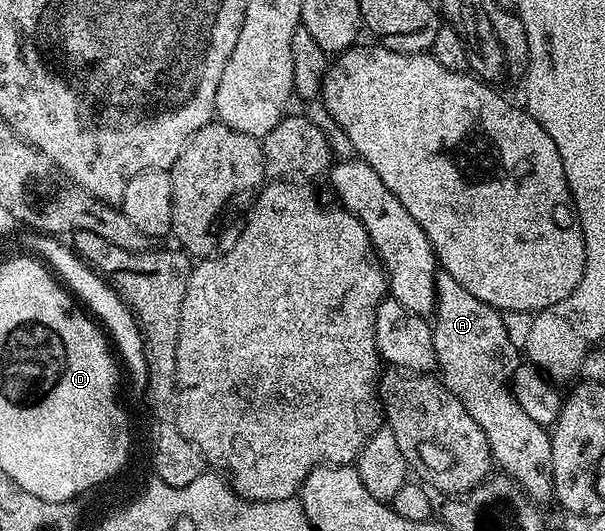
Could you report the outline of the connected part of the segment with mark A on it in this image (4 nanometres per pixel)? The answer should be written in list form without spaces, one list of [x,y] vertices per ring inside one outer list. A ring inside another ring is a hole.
[[[443,272],[437,273],[436,276],[436,308],[434,311],[434,325],[432,327],[432,335],[434,336],[434,352],[436,353],[436,364],[438,367],[439,377],[442,379],[445,388],[450,392],[454,392],[454,396],[458,396],[458,400],[462,400],[462,408],[466,408],[466,412],[470,412],[470,416],[474,416],[474,424],[478,424],[478,428],[482,428],[482,432],[486,432],[486,440],[492,449],[492,460],[497,467],[500,466],[507,477],[512,478],[523,488],[524,493],[537,504],[545,504],[544,502],[552,502],[554,498],[554,472],[552,471],[552,435],[547,429],[538,424],[534,424],[534,420],[530,420],[530,416],[526,416],[526,412],[522,412],[522,407],[518,404],[518,400],[514,400],[512,395],[512,374],[516,371],[518,359],[516,359],[516,346],[512,343],[512,338],[508,335],[508,330],[504,327],[501,311],[496,310],[492,306],[488,306],[482,300],[478,300],[478,296],[470,296],[470,292],[466,292],[466,288],[462,288],[462,284],[458,284],[458,280],[454,280],[454,276]]]

